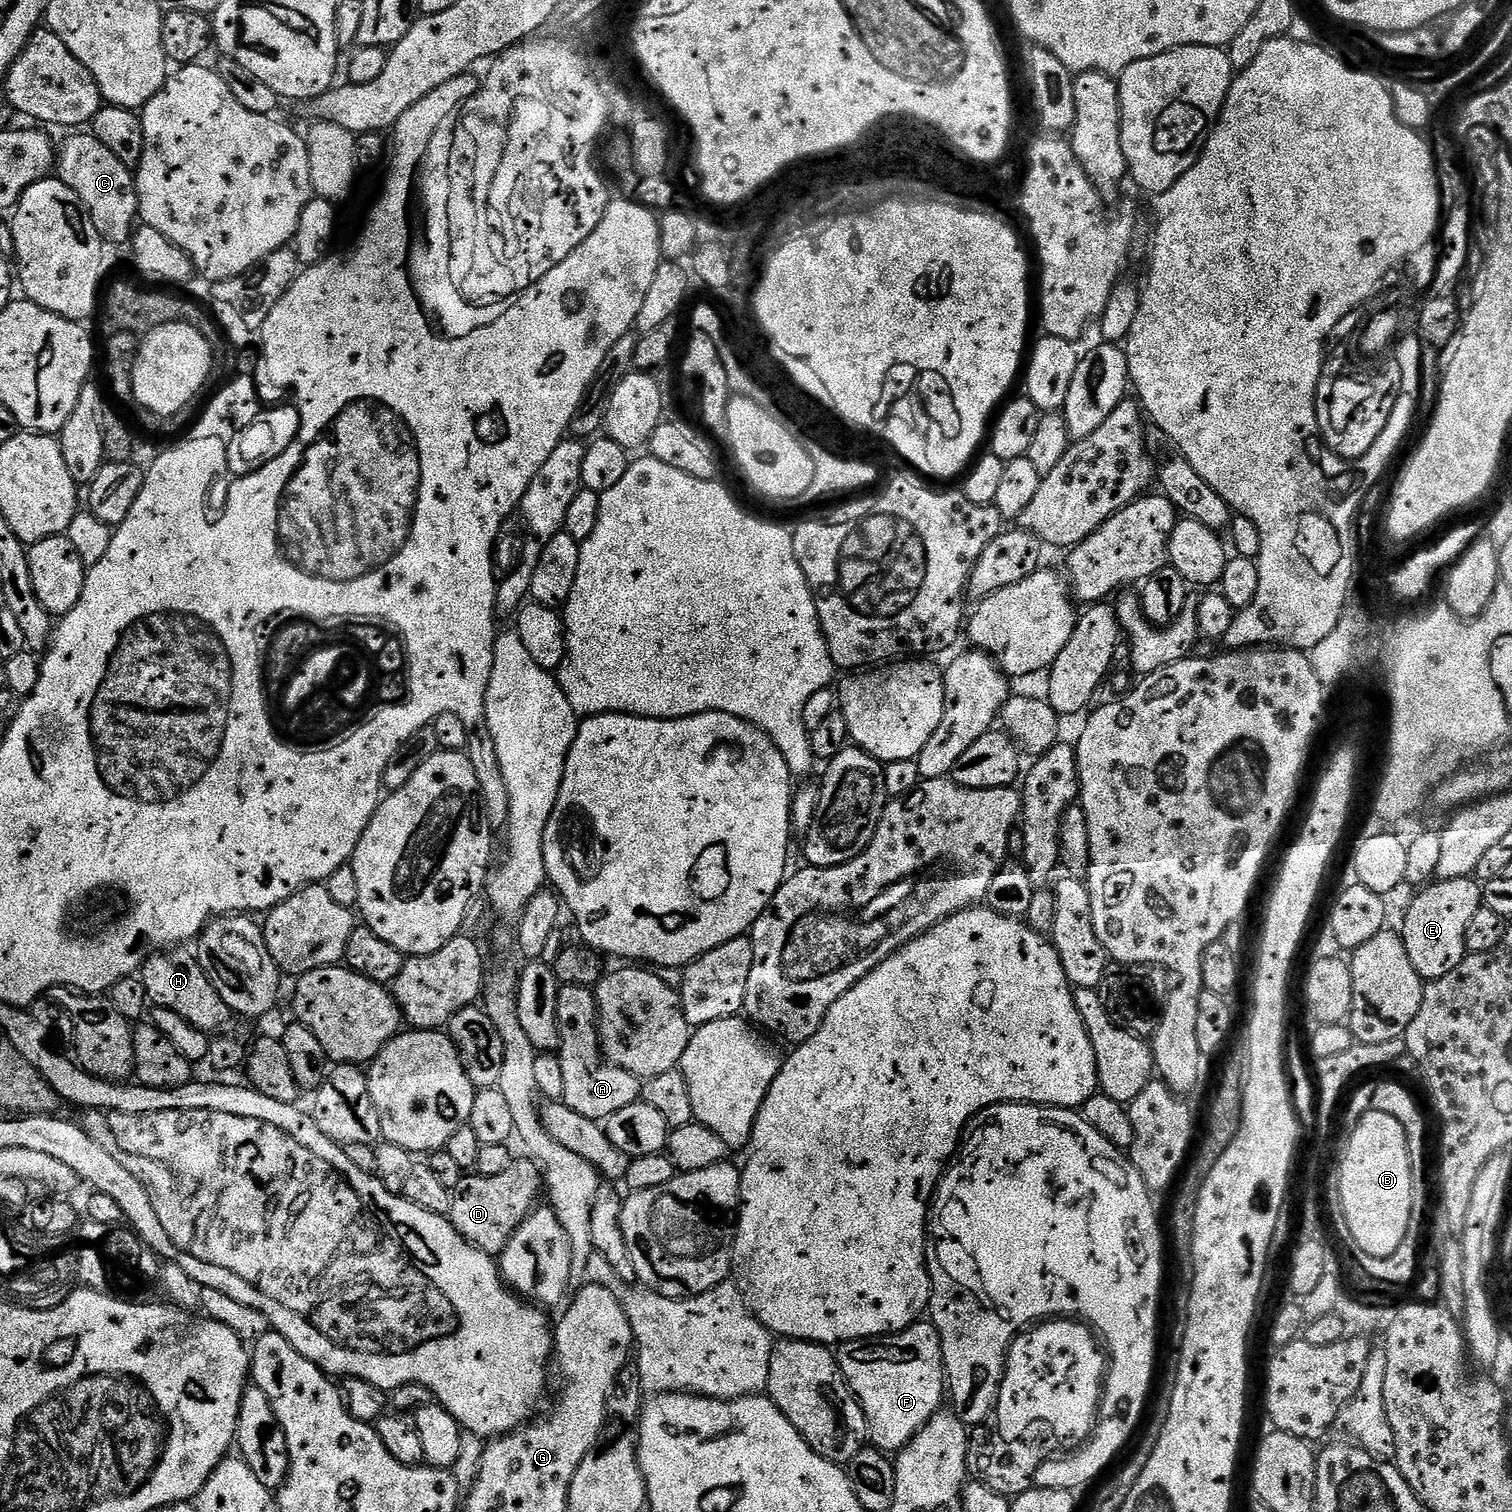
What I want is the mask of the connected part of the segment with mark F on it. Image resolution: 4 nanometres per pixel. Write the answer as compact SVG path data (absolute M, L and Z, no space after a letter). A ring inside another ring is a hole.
M917 1322L906 1330L893 1332L890 1336L870 1336L862 1340L847 1340L839 1345L836 1361L842 1374L856 1395L856 1401L862 1406L868 1423L871 1443L885 1454L899 1453L900 1449L917 1436L930 1422L936 1412L941 1411L946 1400L946 1377L944 1375L944 1355L940 1331L930 1322Z

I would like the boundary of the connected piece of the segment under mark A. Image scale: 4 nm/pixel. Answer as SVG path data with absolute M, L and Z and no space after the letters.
M563 985L558 994L558 1022L560 1023L560 1046L558 1055L564 1071L566 1094L562 1103L570 1110L582 1114L582 1118L590 1118L597 1122L608 1119L610 1114L618 1114L626 1106L637 1103L642 1096L640 1077L614 1066L604 1057L600 1049L600 1026L596 1011L596 993L591 987L582 985Z

